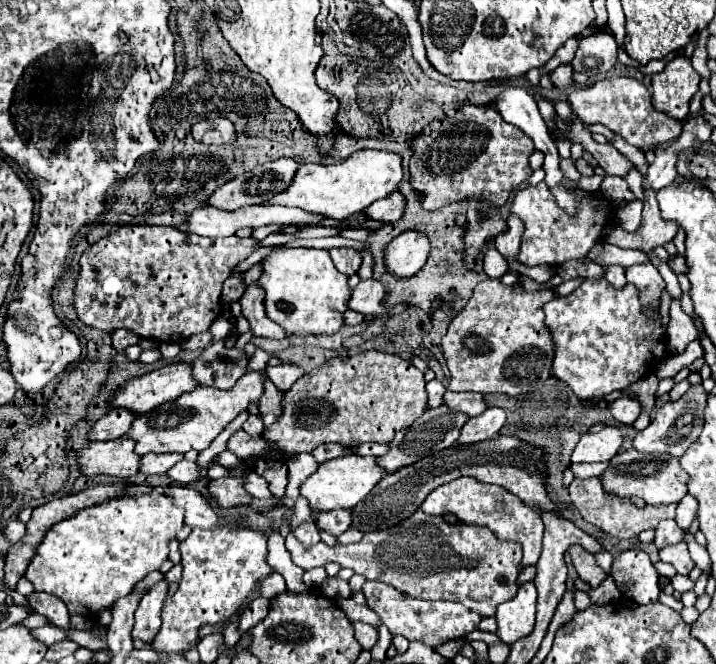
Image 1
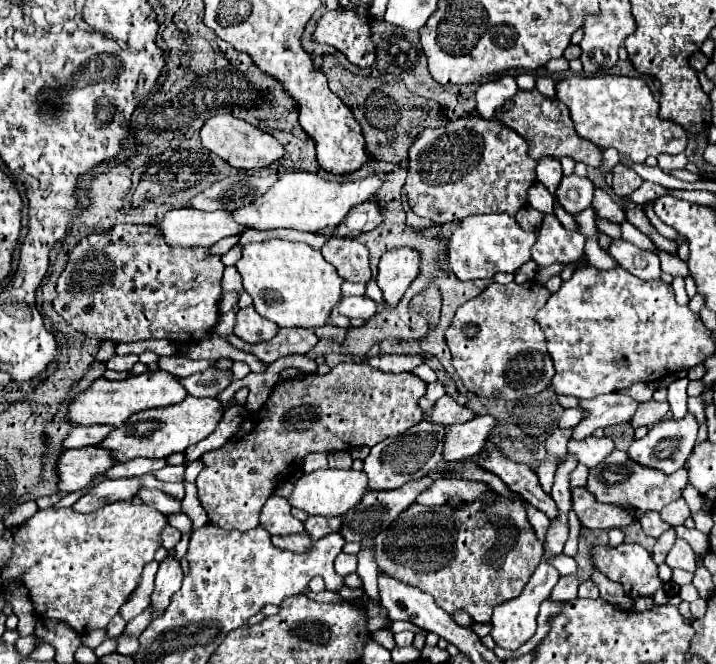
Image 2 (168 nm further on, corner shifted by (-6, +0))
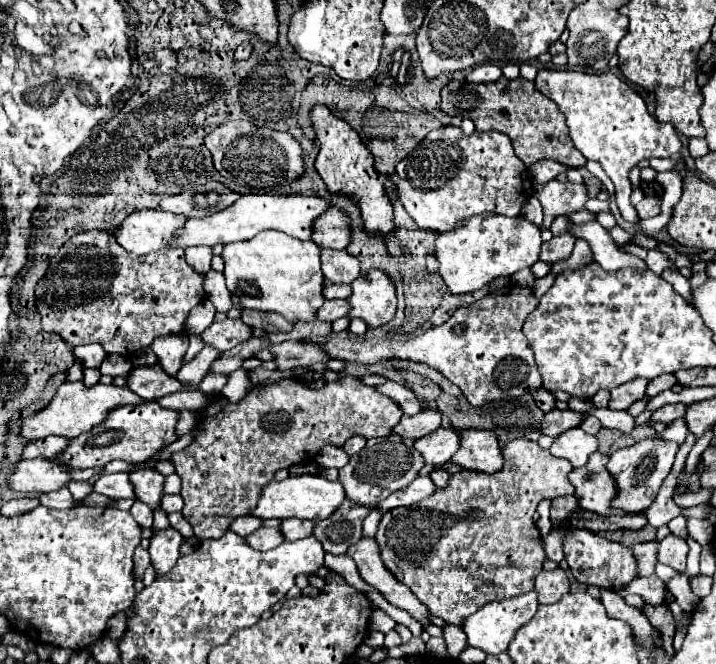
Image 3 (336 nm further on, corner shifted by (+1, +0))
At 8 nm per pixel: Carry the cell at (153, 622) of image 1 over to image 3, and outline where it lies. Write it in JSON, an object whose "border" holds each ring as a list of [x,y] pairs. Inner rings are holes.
{"border":[[[169,528],[169,530],[155,530],[155,536],[151,538],[149,554],[151,554],[151,564],[157,572],[157,576],[167,574],[175,562],[179,560],[179,546],[181,546],[183,536]]]}

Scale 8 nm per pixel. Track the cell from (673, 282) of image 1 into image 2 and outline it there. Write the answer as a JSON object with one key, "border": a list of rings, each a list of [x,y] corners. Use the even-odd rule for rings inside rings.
{"border":[[[624,220],[622,224],[620,224],[620,230],[622,230],[622,238],[626,238],[626,240],[630,240],[632,244],[636,244],[638,248],[646,248],[646,250],[652,250],[654,252],[654,244],[652,244],[652,240],[648,238],[648,236],[644,236],[638,228],[634,228],[628,220]]]}

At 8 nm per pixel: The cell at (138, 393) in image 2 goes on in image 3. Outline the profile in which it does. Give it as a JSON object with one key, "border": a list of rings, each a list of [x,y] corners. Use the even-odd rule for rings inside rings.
{"border":[[[81,380],[63,382],[59,386],[55,398],[49,402],[49,406],[45,410],[35,414],[33,418],[23,420],[21,436],[25,436],[27,440],[39,440],[39,438],[45,438],[45,436],[51,436],[51,434],[73,438],[73,436],[79,436],[83,432],[89,432],[97,424],[103,424],[109,412],[113,412],[119,406],[127,406],[127,404],[137,406],[137,404],[145,404],[145,400],[141,396],[137,396],[129,386],[95,384],[93,388],[87,388]]]}

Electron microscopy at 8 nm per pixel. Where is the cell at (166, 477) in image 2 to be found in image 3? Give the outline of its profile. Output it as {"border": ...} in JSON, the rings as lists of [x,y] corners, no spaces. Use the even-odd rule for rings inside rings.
{"border":[[[155,468],[149,470],[135,470],[129,474],[133,480],[133,486],[137,488],[137,500],[145,502],[147,506],[151,506],[153,510],[159,508],[161,504],[161,496],[163,496],[163,482],[165,476],[161,472],[157,472]]]}

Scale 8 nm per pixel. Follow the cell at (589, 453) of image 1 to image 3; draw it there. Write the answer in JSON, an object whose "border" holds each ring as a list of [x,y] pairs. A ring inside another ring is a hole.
{"border":[[[573,428],[573,430],[563,432],[553,442],[553,446],[549,448],[549,452],[553,456],[557,456],[557,458],[569,460],[575,468],[579,468],[579,466],[587,464],[589,456],[593,452],[597,452],[597,448],[599,448],[597,436],[591,436],[591,434],[583,432],[581,428]]]}

